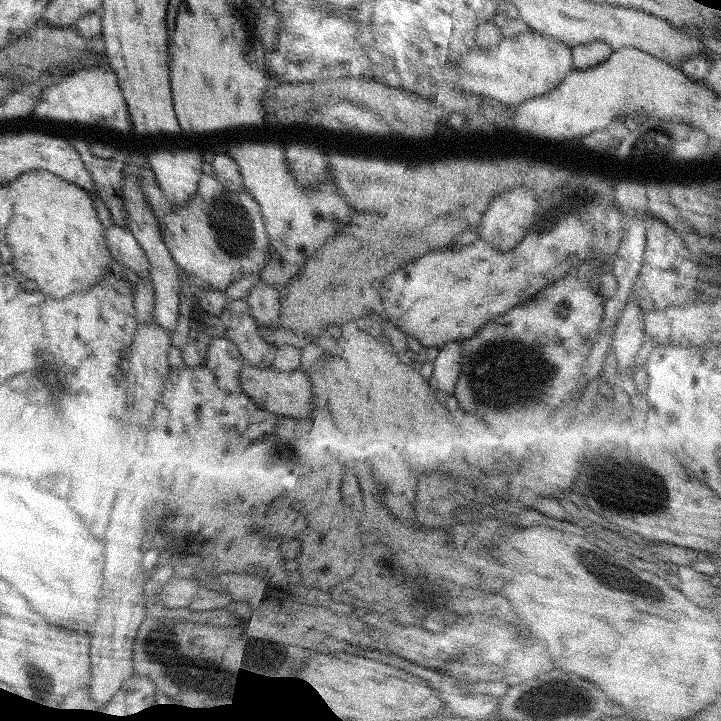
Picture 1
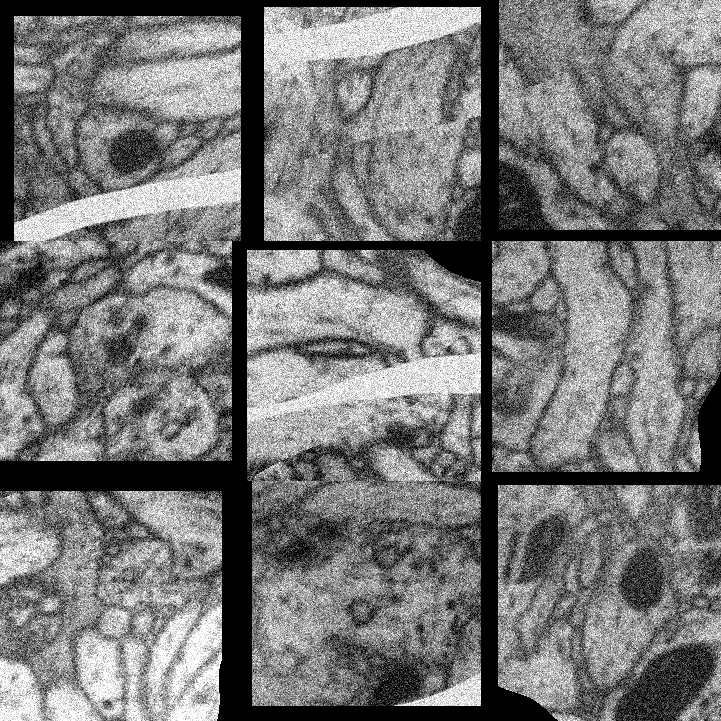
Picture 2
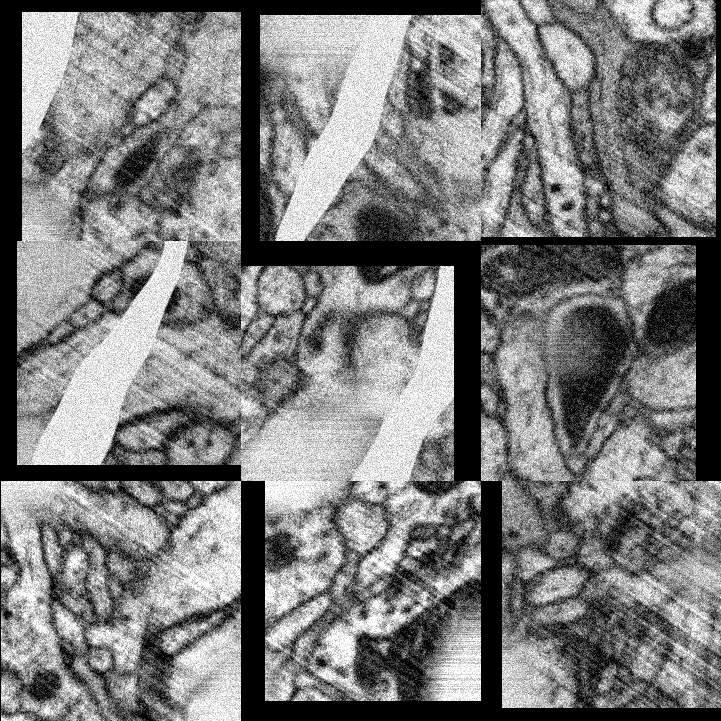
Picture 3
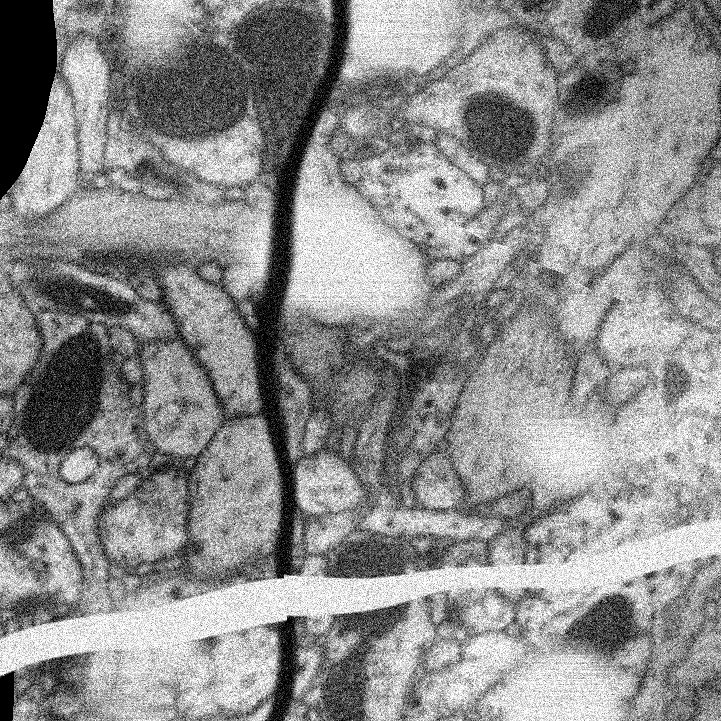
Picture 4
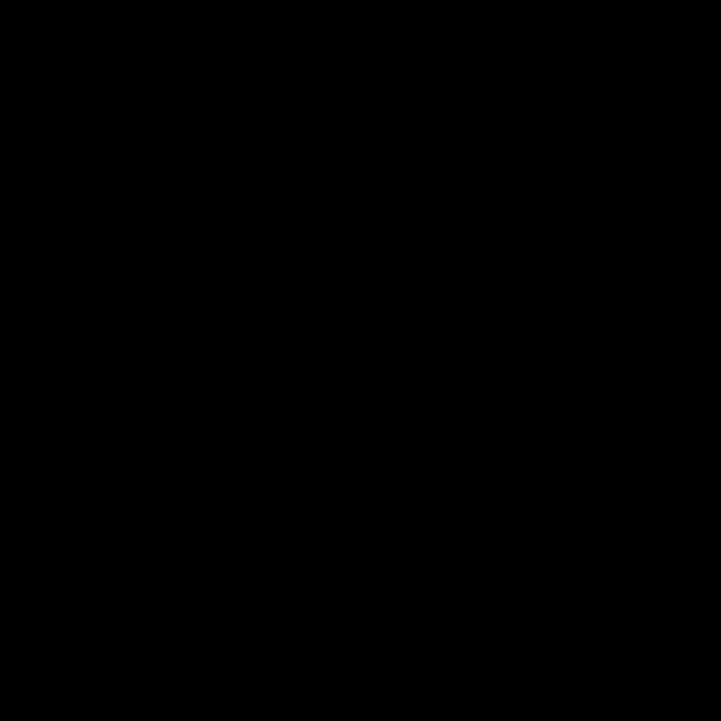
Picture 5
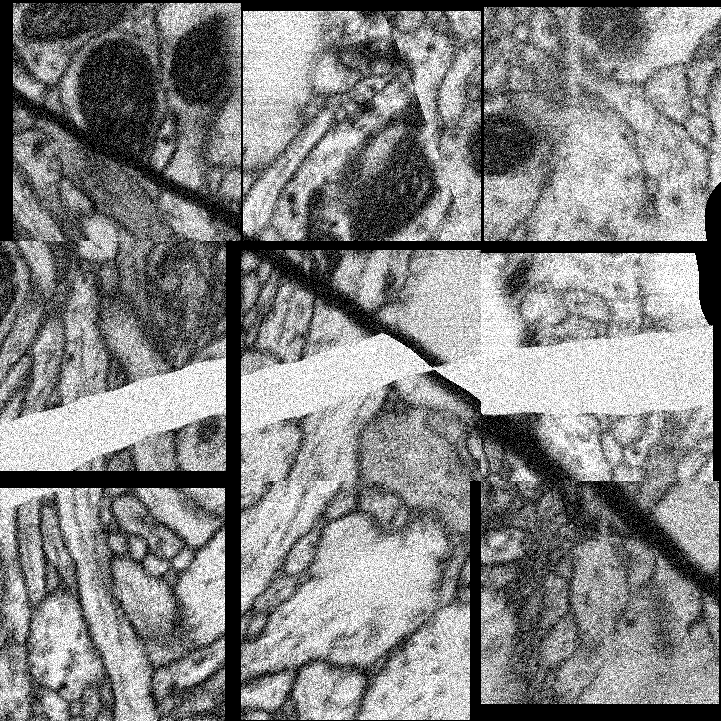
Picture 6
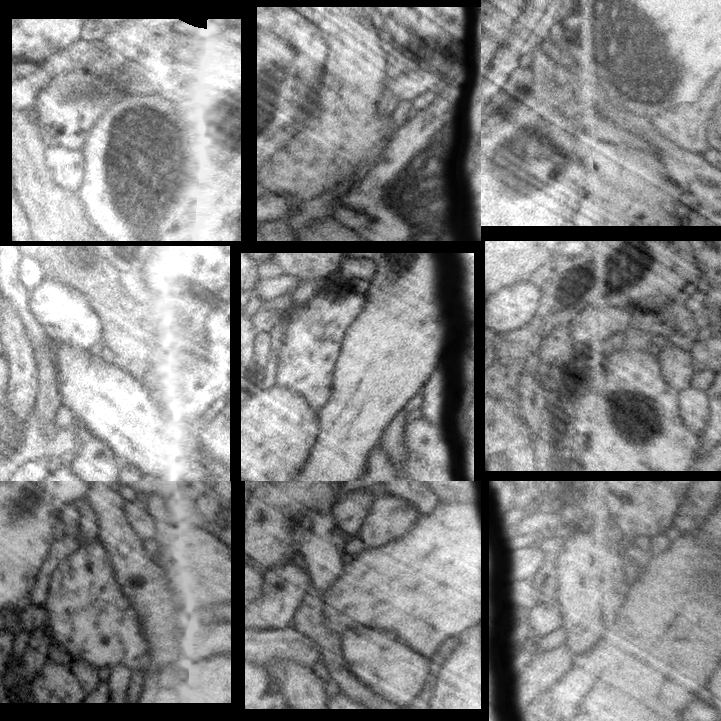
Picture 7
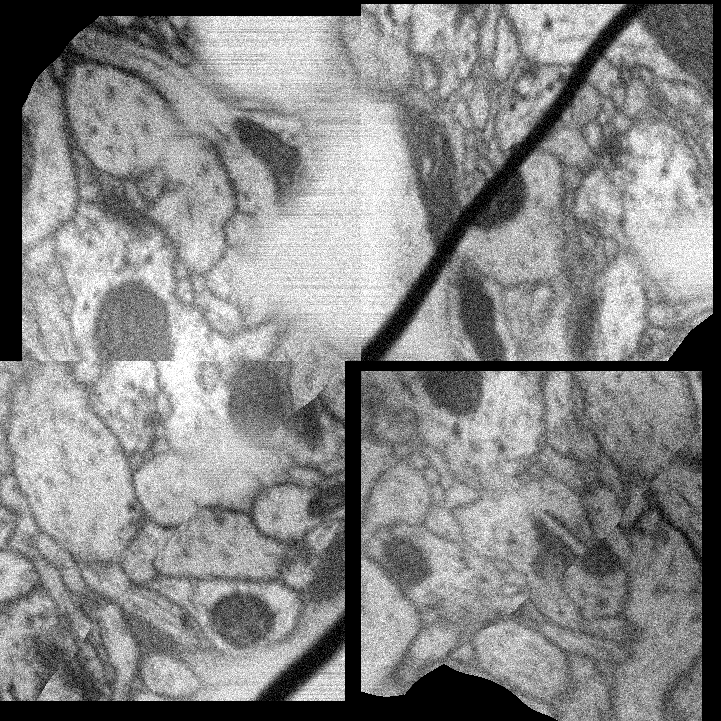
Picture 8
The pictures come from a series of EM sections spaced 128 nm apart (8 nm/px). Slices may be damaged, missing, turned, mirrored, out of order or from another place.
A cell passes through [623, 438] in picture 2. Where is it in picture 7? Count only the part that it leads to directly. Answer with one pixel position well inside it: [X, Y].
[66, 166]

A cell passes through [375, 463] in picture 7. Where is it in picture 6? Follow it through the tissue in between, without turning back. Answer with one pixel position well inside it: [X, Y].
[393, 518]

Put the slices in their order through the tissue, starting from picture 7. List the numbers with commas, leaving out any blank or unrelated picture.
7, 6, 3, 2, 1, 4, 8

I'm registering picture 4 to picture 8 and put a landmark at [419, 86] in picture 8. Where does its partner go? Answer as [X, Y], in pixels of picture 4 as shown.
[509, 337]

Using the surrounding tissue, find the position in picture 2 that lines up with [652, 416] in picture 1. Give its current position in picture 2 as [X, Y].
[718, 611]

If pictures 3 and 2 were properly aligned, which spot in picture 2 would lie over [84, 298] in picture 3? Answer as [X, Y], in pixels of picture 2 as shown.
[199, 151]

